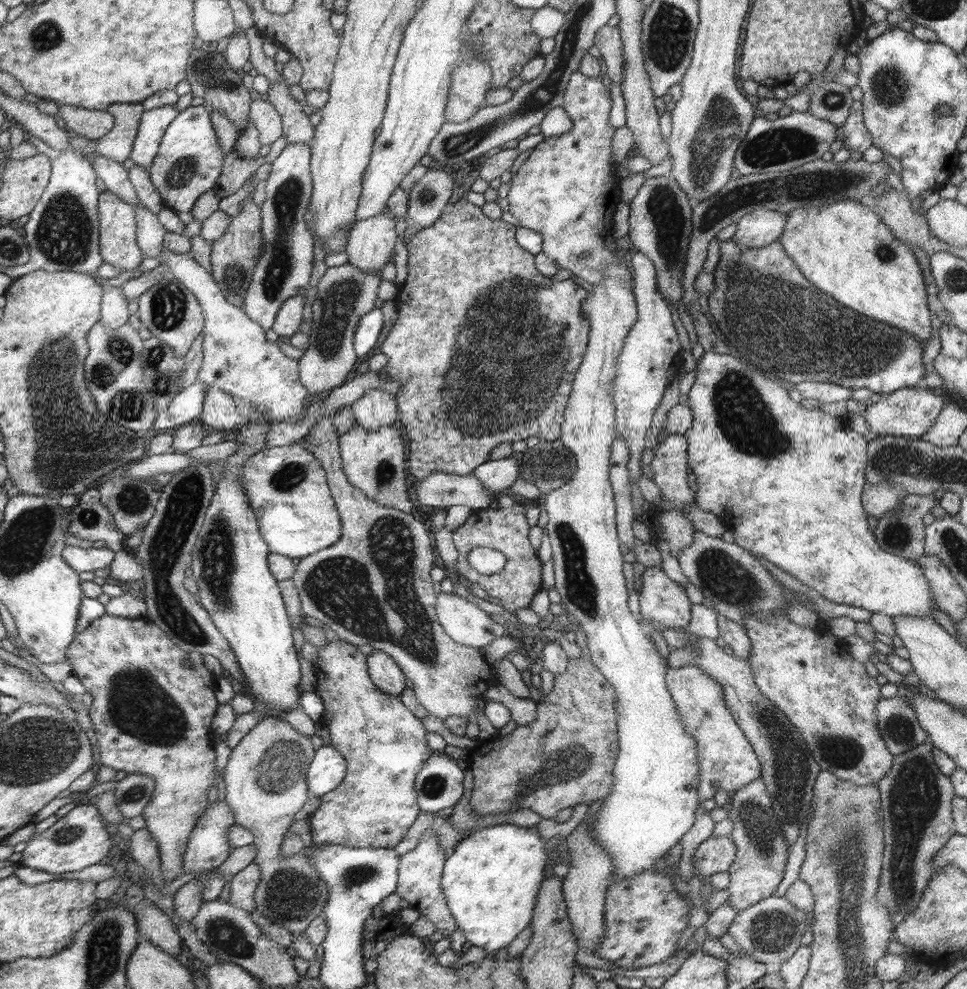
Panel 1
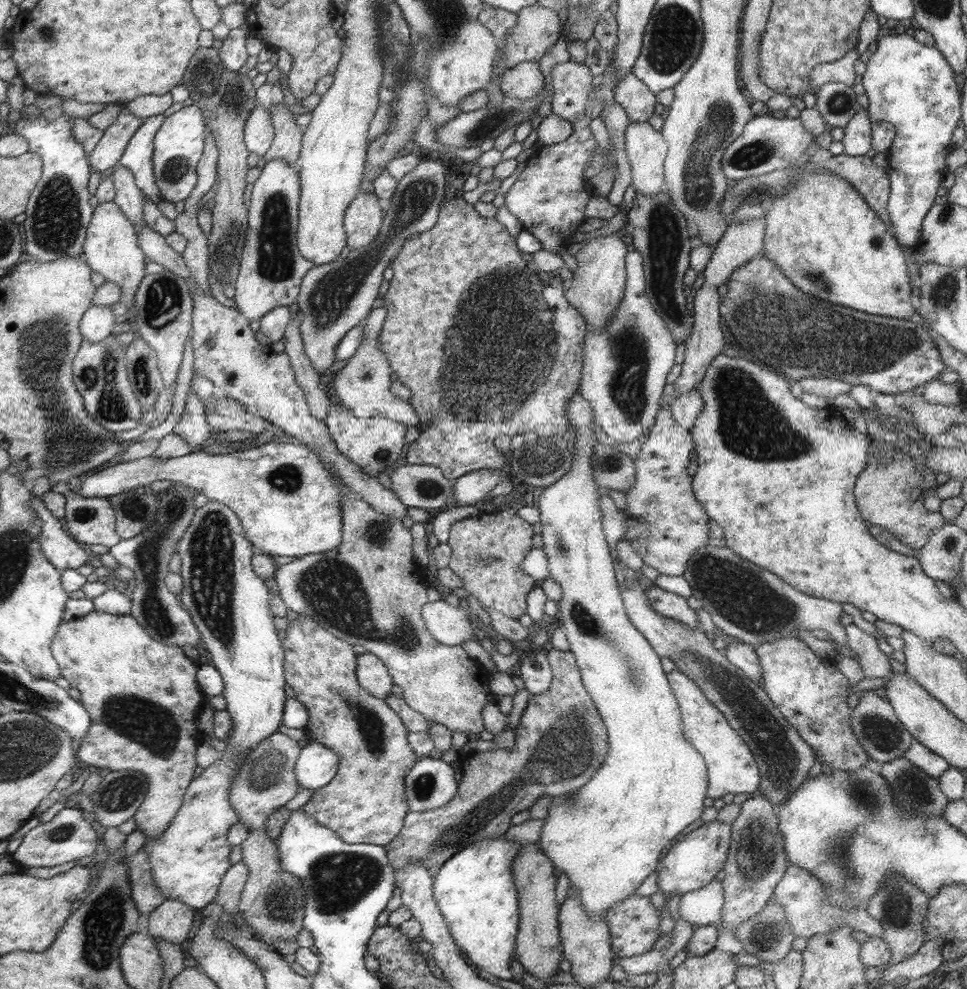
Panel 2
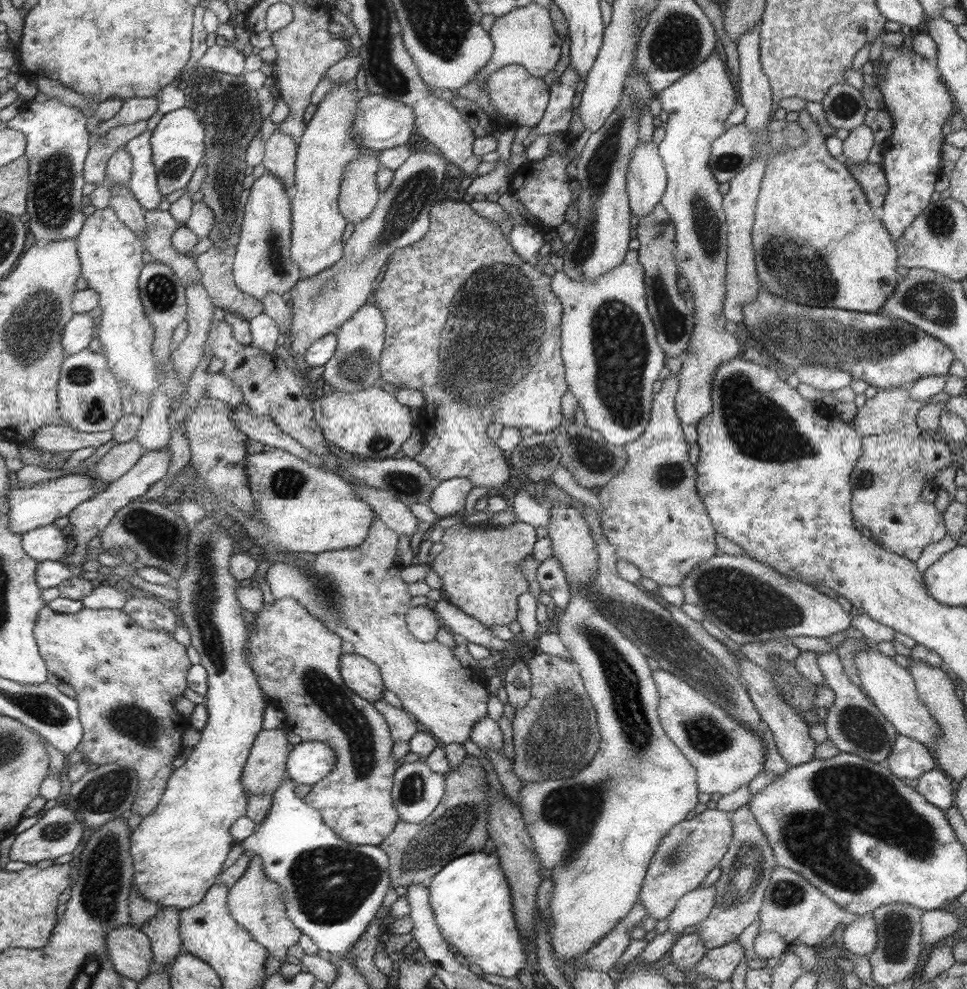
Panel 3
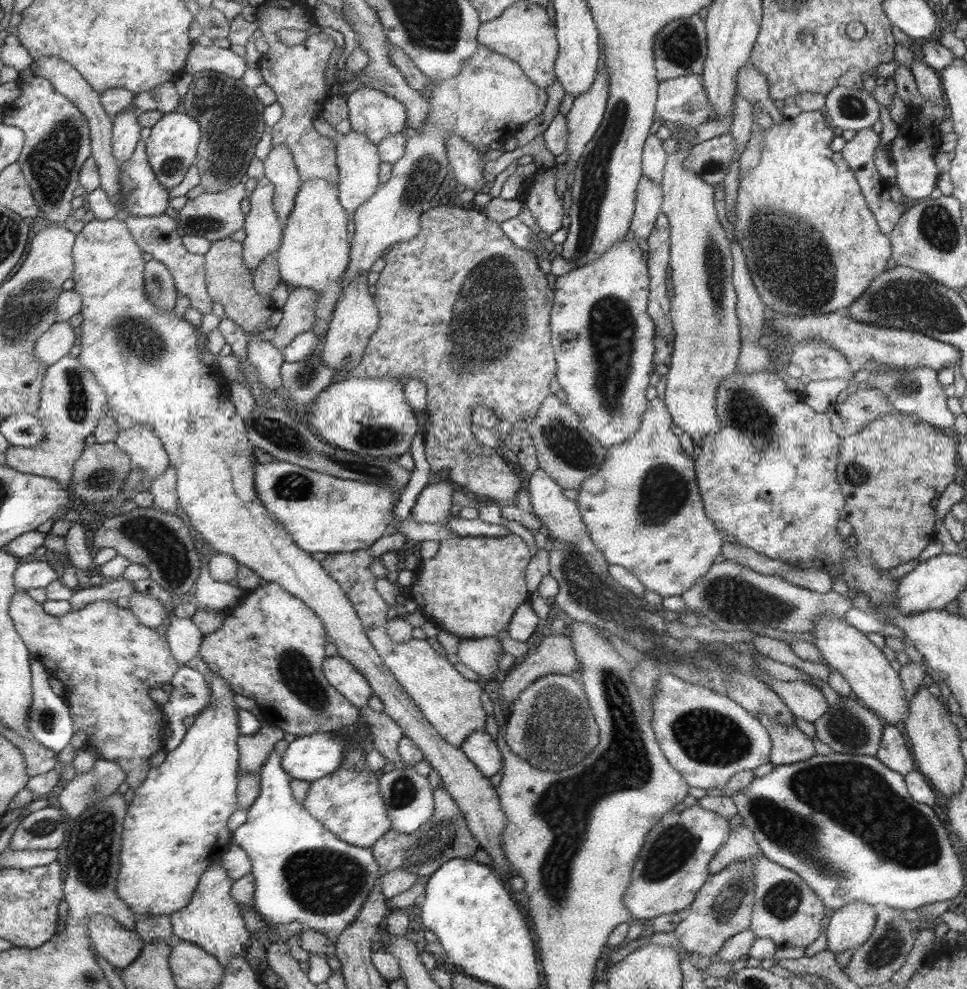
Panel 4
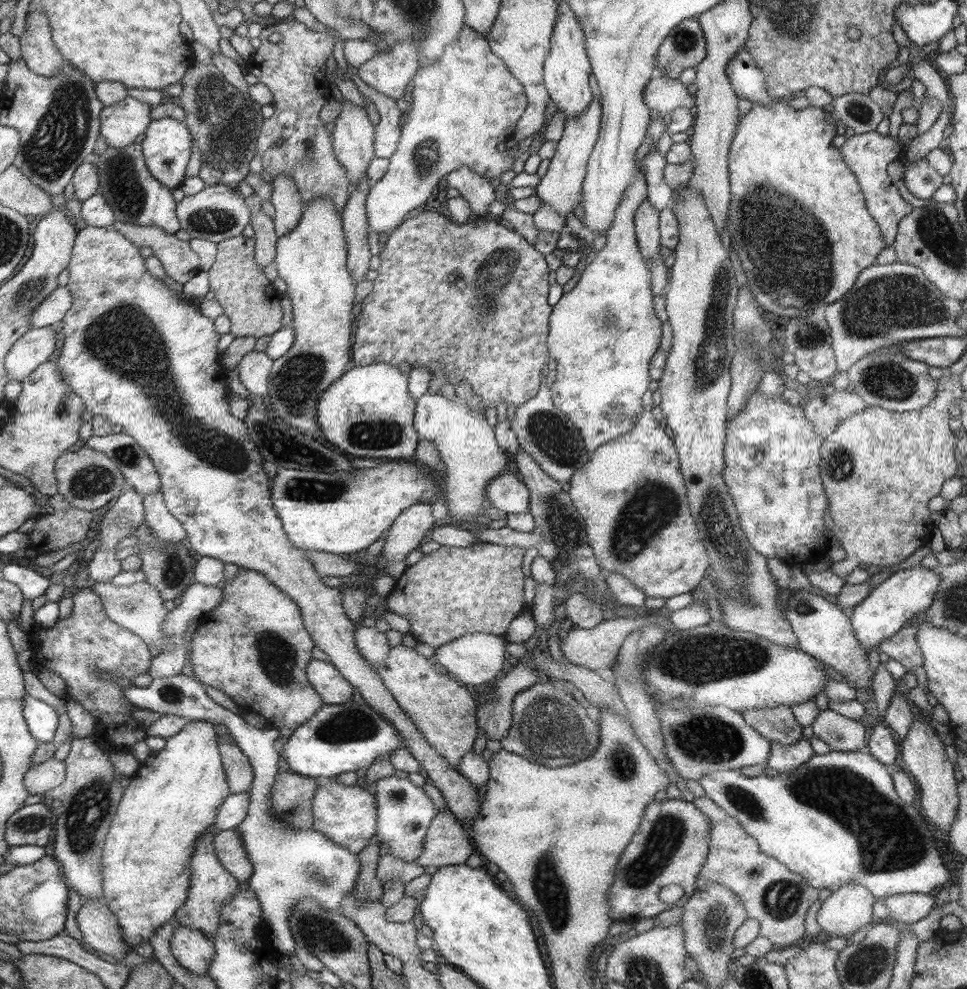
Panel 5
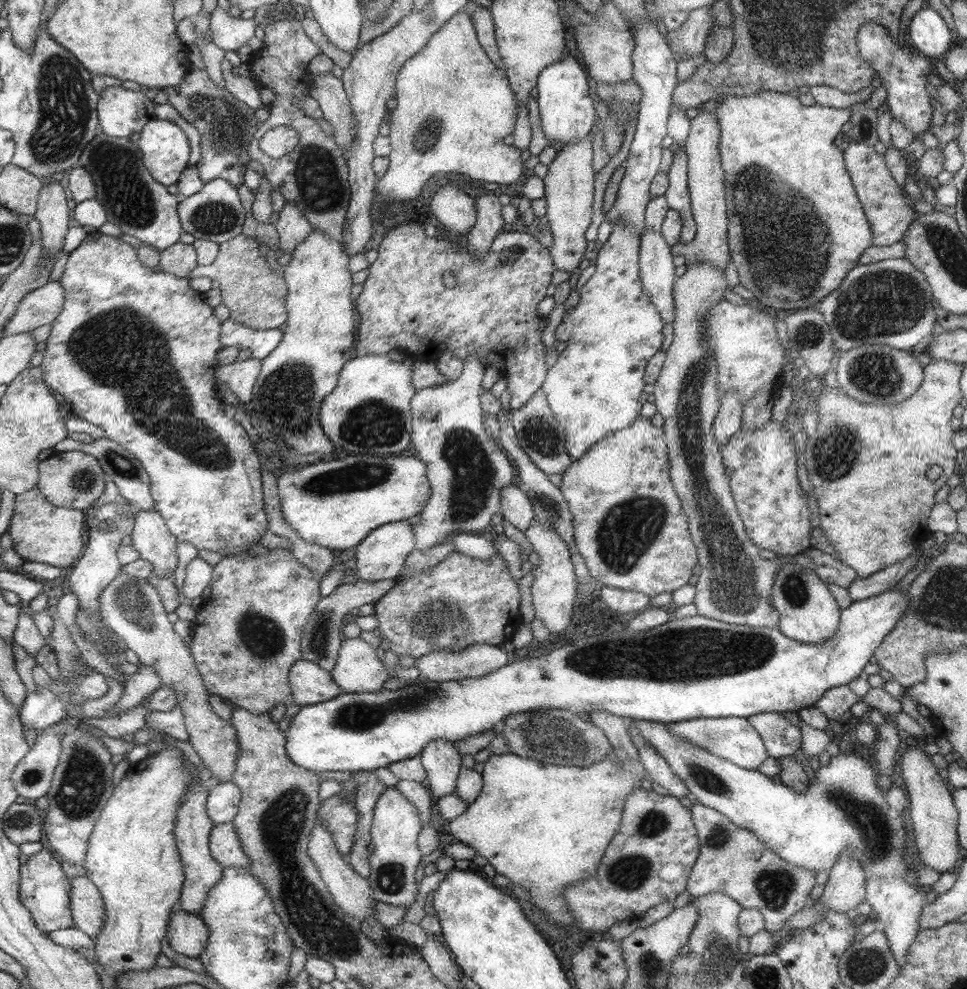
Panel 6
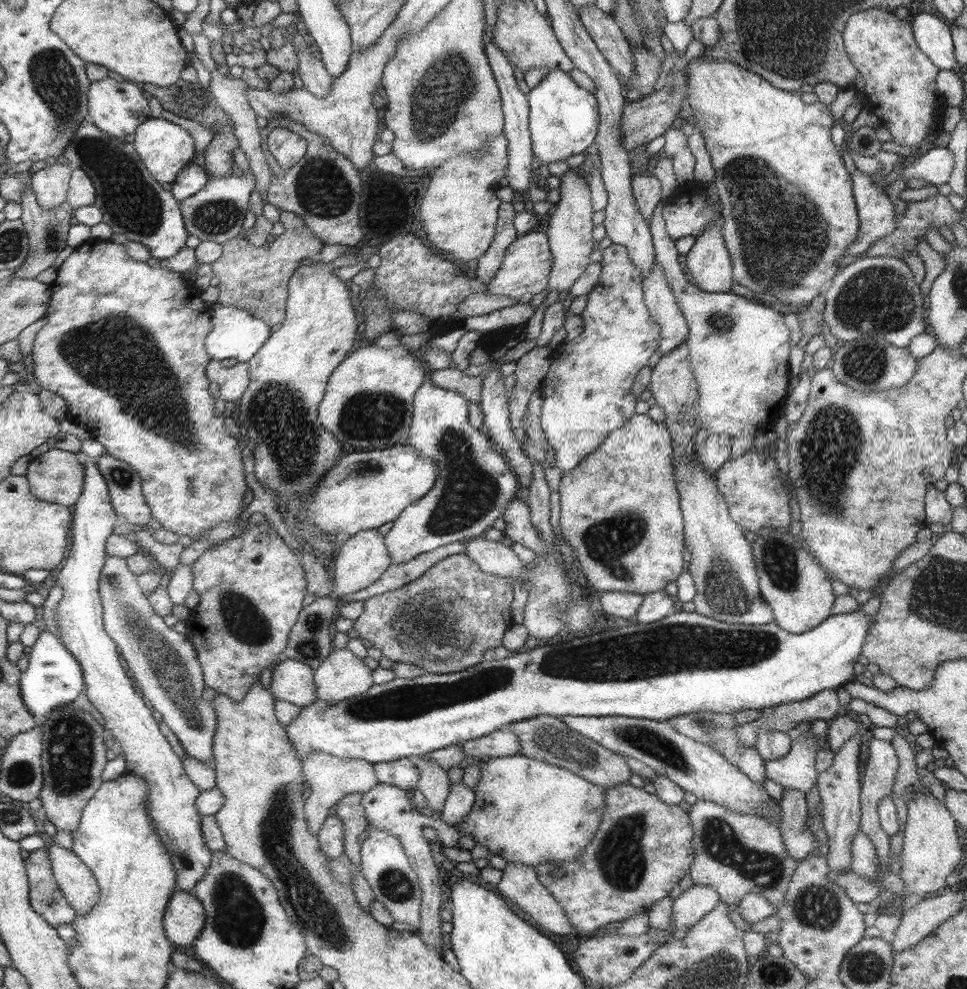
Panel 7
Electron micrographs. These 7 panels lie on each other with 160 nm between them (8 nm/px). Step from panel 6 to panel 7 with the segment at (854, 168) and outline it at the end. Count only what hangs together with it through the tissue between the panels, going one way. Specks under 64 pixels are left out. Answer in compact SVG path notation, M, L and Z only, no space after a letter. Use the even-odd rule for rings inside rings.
M855 169L852 179L860 228L846 254L856 255L867 250L878 238L894 232L896 220L889 197L871 181L869 174Z

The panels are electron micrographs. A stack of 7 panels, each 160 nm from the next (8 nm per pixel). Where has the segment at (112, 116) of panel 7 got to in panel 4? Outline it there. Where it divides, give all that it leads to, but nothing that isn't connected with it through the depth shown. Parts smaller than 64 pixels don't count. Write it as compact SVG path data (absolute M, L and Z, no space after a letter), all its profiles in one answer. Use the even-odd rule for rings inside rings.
M129 107L124 112L113 117L114 137L113 150L114 156L120 164L131 161L141 138L142 126L138 121L138 113L134 108Z

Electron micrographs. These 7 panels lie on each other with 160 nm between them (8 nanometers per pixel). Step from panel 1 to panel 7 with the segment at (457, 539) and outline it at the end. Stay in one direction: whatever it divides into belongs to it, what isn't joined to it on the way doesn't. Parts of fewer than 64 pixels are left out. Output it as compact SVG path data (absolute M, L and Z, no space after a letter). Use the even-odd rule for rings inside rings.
M464 553L452 554L411 583L363 600L363 614L351 630L394 663L414 664L425 673L454 673L481 662L485 650L502 646L503 635L514 624L511 598L505 578L481 571Z

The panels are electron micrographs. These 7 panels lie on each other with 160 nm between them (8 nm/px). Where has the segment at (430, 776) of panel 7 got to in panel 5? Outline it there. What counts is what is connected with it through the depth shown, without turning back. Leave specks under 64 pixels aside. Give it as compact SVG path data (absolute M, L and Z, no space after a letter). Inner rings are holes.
M397 645L378 664L379 676L385 682L397 704L407 712L420 729L424 739L448 762L458 768L461 757L471 751L477 736L478 718L475 718L475 700L465 684L449 676L415 650Z

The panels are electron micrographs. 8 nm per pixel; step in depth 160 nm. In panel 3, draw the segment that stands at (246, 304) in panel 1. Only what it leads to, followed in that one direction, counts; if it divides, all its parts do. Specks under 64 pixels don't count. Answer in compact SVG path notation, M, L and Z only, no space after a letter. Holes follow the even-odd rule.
M263 172L249 187L241 238L236 246L234 275L241 292L257 301L263 301L268 292L285 294L302 277L299 267L290 257L290 197L283 183L271 173Z

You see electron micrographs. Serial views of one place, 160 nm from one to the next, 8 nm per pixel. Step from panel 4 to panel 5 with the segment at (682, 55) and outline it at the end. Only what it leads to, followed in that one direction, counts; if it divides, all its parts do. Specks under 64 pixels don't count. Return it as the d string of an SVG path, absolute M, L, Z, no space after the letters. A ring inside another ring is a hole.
M686 19L661 42L657 50L657 65L674 80L686 68L695 69L705 56L704 37L698 23Z

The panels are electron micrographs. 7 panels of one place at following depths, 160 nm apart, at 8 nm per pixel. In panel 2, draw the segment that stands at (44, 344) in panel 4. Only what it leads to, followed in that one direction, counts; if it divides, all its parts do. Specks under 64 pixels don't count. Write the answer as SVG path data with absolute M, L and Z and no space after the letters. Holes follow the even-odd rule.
M92 306L82 321L84 340L103 341L113 335L113 328L120 320L109 306Z

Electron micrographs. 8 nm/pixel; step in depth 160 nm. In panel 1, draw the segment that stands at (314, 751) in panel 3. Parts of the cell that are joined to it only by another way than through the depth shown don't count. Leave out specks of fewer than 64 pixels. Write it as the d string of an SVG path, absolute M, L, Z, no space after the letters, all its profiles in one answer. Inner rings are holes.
M322 745L309 763L306 782L309 793L322 797L344 781L347 762L334 747Z

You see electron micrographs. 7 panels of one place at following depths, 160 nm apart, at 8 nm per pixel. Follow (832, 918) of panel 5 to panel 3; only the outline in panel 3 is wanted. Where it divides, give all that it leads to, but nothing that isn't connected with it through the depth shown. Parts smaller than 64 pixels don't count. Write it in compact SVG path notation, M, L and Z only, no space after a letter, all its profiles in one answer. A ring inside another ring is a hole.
M865 916L850 922L842 930L837 942L855 956L871 954L877 942L874 920L871 916Z

